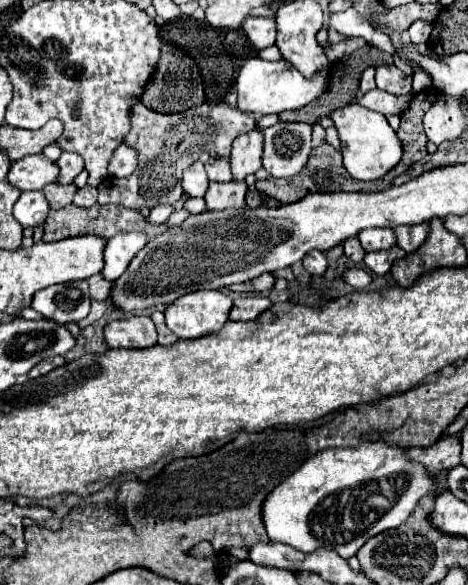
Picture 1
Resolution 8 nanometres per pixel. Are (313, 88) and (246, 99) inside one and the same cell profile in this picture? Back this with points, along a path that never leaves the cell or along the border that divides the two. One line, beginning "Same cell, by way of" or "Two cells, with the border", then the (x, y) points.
Same cell, by way of (280, 88)

